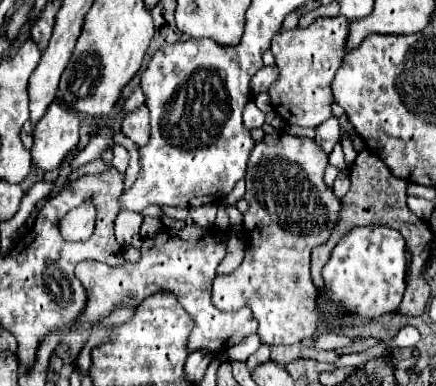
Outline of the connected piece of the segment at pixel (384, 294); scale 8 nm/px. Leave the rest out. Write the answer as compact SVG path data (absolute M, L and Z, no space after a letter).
M385 225L351 229L323 267L323 291L315 299L317 331L349 329L355 321L375 321L399 309L405 293L405 239Z

